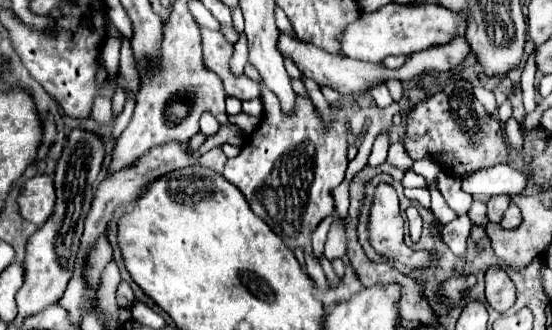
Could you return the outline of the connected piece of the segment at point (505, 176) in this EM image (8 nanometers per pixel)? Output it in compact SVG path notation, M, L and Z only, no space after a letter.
M499 164L495 168L481 170L463 178L463 190L469 192L474 200L486 203L489 198L498 194L523 194L529 184L531 172L527 174L512 170L508 164Z

